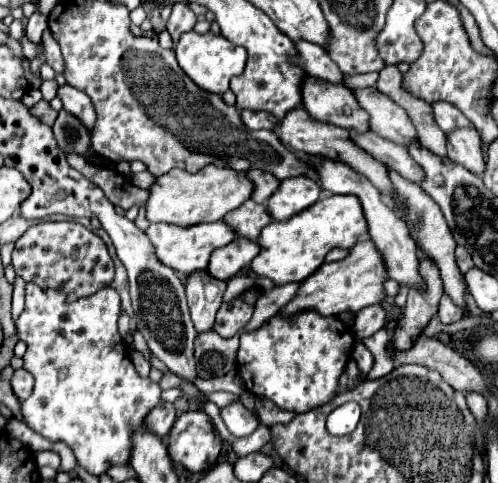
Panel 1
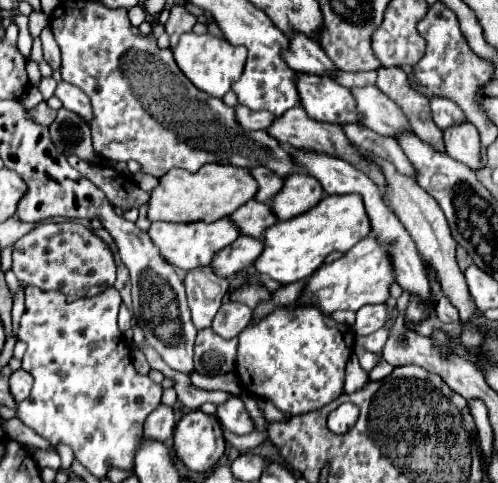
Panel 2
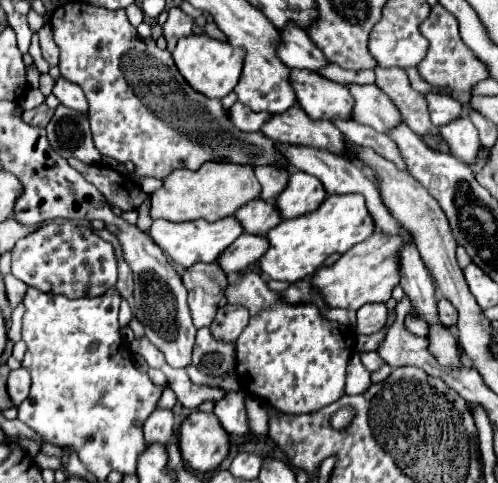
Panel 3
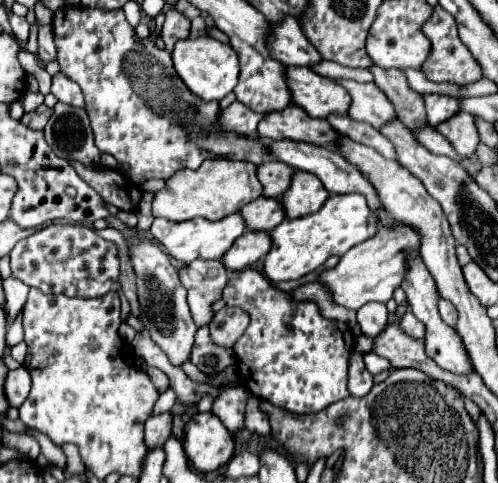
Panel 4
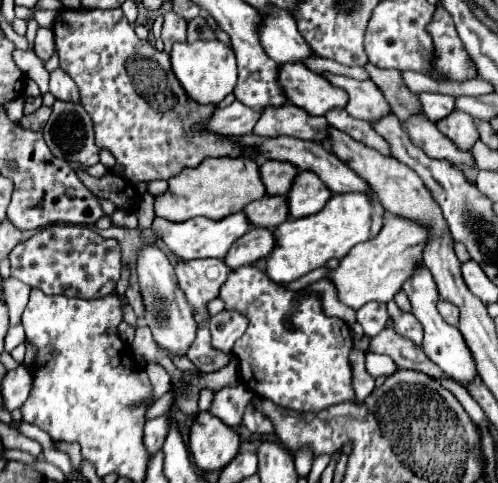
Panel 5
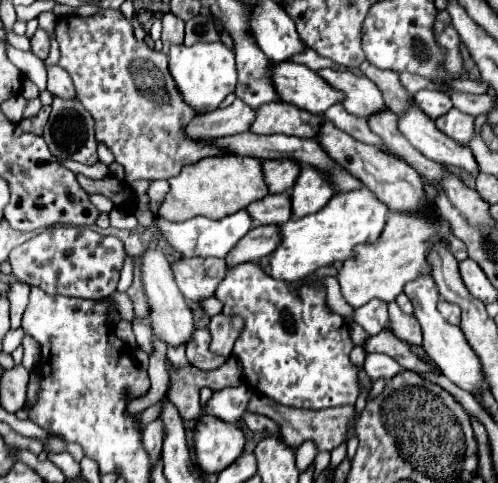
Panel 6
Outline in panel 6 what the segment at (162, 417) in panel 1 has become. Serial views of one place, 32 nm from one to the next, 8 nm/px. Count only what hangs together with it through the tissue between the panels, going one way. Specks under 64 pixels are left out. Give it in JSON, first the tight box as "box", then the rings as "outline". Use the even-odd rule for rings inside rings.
{"box":[142,418,164,460],"outline":[[[160,418],[146,424],[146,428],[142,432],[142,442],[144,442],[148,456],[158,460],[160,450],[162,450],[162,442],[164,442],[164,422]]]}

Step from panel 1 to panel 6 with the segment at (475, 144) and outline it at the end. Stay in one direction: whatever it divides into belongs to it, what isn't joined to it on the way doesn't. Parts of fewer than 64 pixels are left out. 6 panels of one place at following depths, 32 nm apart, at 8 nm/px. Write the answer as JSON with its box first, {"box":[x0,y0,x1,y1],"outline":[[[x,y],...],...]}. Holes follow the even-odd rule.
{"box":[436,108,476,146],"outline":[[[452,108],[448,114],[440,116],[440,120],[436,120],[436,128],[462,146],[468,146],[470,140],[476,136],[474,118],[466,116],[464,112],[460,112],[456,108]]]}

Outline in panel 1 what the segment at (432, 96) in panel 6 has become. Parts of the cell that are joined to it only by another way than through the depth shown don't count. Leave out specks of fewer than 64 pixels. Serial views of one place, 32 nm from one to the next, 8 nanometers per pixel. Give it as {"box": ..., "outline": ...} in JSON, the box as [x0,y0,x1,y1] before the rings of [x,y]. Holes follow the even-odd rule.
{"box":[432,102,474,132],"outline":[[[434,102],[432,108],[434,108],[436,124],[444,132],[452,132],[452,130],[458,130],[458,128],[474,128],[474,124],[468,122],[466,116],[456,106],[452,106],[448,102]]]}

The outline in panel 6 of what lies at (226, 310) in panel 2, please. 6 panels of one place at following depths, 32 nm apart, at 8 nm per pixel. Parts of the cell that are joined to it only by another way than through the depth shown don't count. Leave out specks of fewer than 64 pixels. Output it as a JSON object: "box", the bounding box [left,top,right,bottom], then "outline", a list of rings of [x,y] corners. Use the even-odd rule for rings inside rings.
{"box":[208,314,244,356],"outline":[[[216,314],[210,318],[208,330],[212,334],[212,352],[220,356],[230,356],[232,346],[240,332],[244,330],[244,322],[240,316],[226,316],[226,314]]]}

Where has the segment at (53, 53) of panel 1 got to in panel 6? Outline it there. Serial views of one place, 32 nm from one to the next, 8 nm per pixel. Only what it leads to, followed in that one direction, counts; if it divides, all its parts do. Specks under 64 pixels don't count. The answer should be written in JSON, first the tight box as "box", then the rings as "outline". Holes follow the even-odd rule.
{"box":[30,28,50,60],"outline":[[[38,28],[36,34],[34,34],[34,38],[30,40],[30,44],[32,44],[32,52],[34,52],[38,58],[42,58],[42,60],[48,58],[48,54],[50,54],[50,36],[48,36],[46,30]]]}

